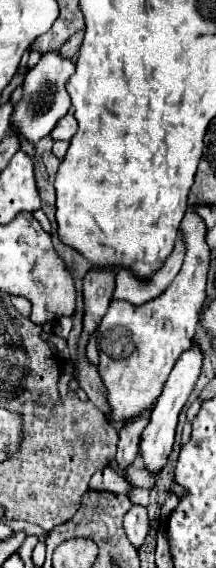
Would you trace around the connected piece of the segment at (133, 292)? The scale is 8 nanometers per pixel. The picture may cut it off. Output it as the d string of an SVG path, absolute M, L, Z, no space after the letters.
M179 236L171 256L165 260L165 264L157 272L153 272L153 276L149 280L141 280L129 268L119 268L113 300L127 300L133 304L145 304L151 298L157 298L173 282L173 278L181 270L183 256L185 256L185 246Z

